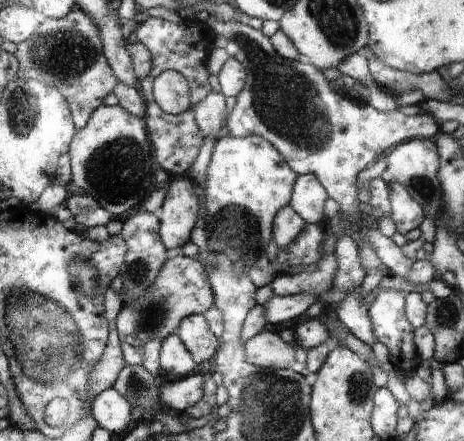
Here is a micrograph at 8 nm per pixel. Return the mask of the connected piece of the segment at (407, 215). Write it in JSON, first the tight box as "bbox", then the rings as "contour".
{"bbox":[388,182,424,236],"contour":[[[388,182],[391,189],[392,217],[396,231],[405,236],[412,236],[424,220],[424,210],[407,188],[397,182]]]}

